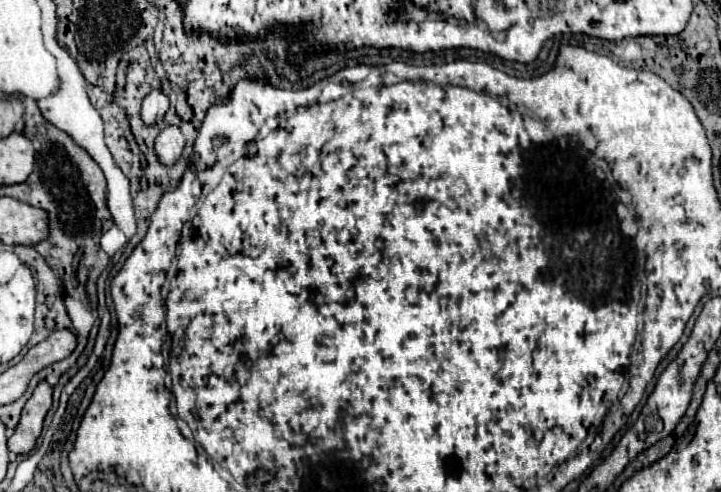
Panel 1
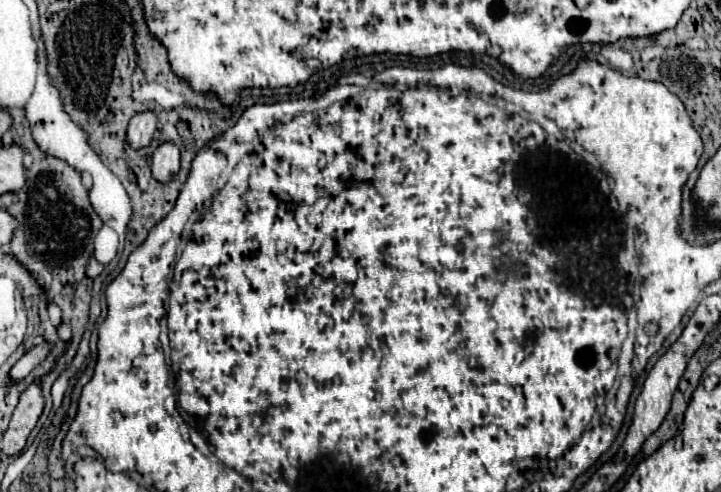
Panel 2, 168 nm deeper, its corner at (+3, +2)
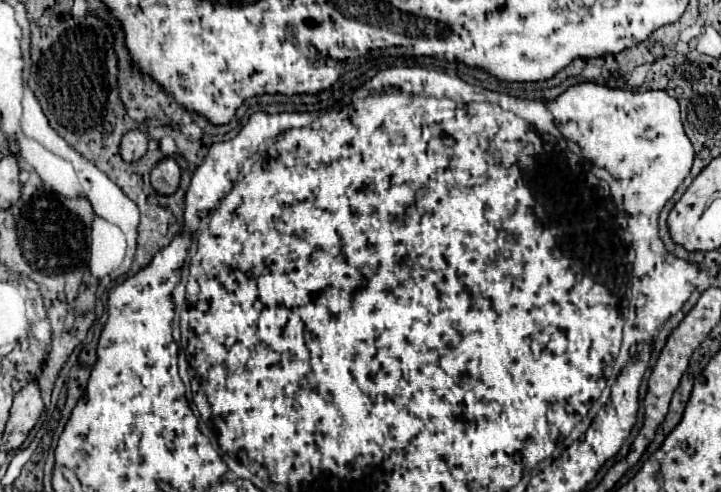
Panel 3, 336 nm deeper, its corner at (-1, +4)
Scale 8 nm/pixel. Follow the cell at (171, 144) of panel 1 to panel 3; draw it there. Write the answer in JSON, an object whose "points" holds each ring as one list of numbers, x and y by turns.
{"points":[[164,157,150,173,152,187,162,195,172,195,180,183,180,167,172,157]]}

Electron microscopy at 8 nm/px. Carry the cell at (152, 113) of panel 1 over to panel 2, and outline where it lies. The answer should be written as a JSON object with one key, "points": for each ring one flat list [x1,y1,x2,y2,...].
{"points":[[152,111,136,113,130,119,126,141,132,149,142,149,142,147,150,145,154,131,156,131,156,115]]}

